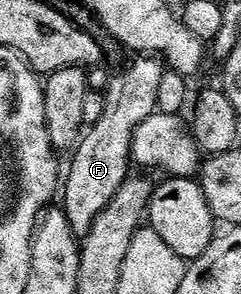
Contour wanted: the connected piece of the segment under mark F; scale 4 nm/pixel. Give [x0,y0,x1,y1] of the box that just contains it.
[62,57,166,233]

